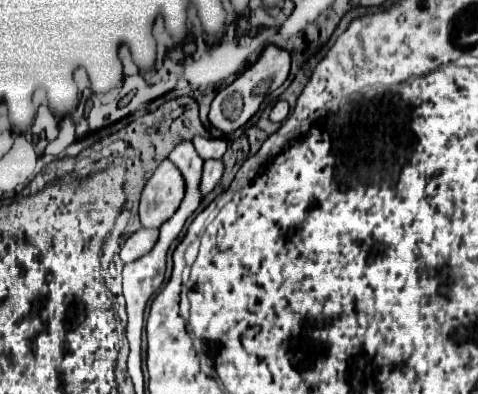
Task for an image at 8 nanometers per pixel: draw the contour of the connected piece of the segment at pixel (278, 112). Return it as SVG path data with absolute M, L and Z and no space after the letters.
M278 101L278 103L274 105L272 113L270 113L270 119L276 121L276 123L282 123L282 121L288 117L288 111L290 111L288 103L286 103L286 101Z

